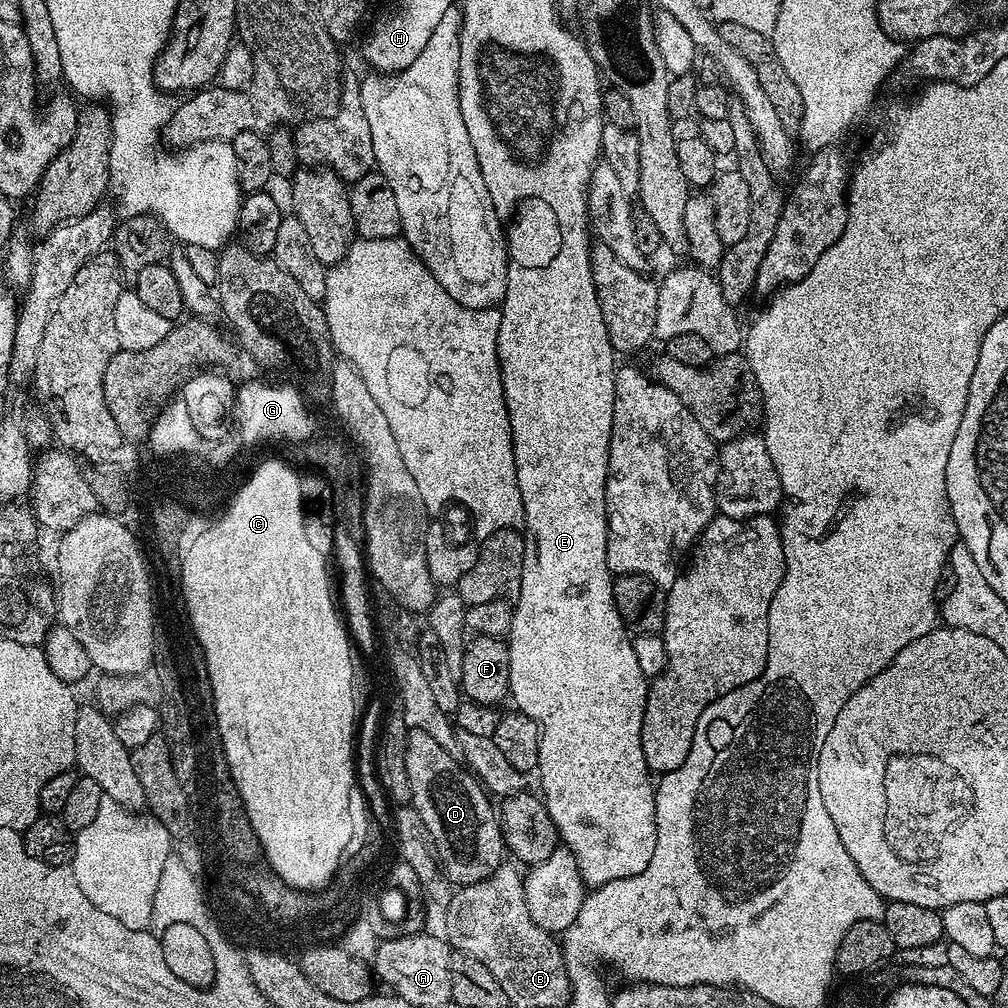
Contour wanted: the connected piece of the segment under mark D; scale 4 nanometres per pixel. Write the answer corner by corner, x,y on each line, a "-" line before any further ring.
415,730
409,731
406,742
406,774
410,778
411,807
416,808
422,822
426,822
426,830
430,830
430,838
436,843
436,857
440,859
444,873
453,885
482,882
482,878
494,874
494,870
498,870
498,866
505,863
506,849
504,835
500,829
500,817
494,804
491,804
493,801
484,785
453,753
438,746
438,741
430,738
430,734

